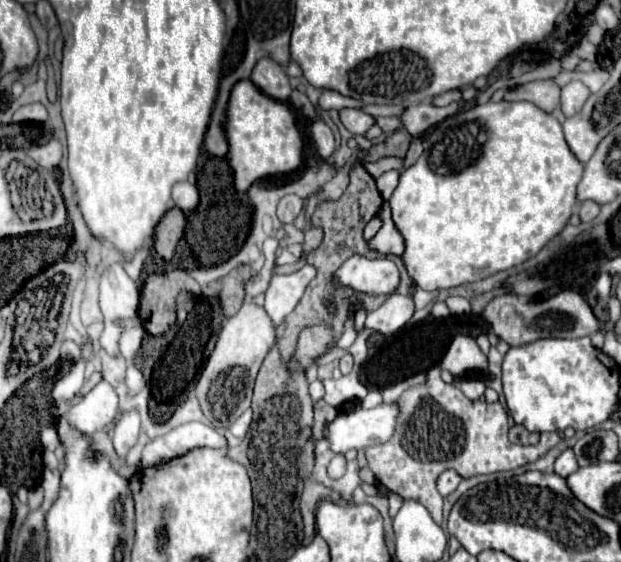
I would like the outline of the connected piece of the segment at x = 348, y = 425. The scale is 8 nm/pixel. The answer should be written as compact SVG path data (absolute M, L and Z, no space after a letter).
M381 403L375 409L357 409L339 415L327 427L327 437L335 453L349 449L365 449L387 443L393 437L399 417L397 403Z

